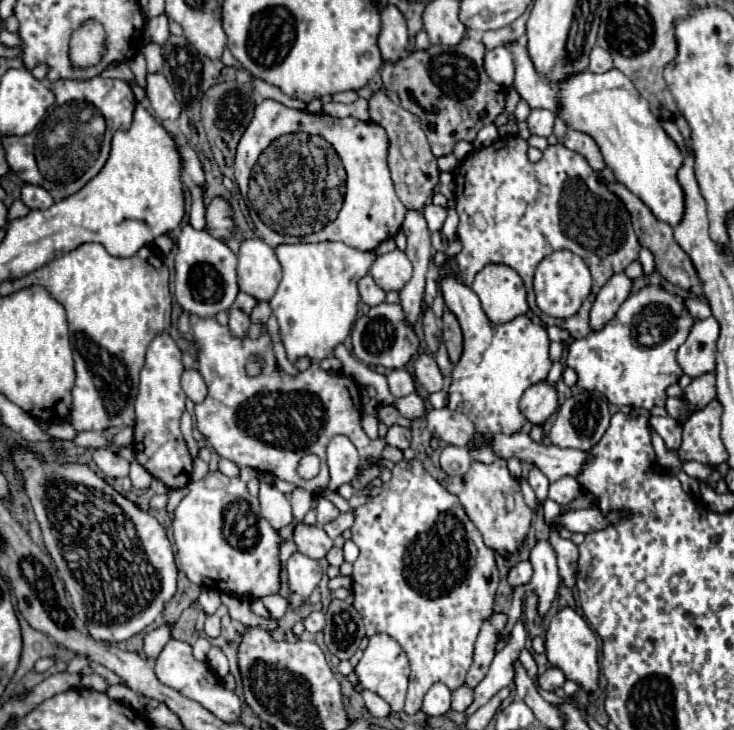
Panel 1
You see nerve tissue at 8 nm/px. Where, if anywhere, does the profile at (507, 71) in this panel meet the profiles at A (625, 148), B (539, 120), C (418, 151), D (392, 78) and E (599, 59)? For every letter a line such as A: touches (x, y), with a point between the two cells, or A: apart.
A: apart
B: apart
C: apart
D: touches (488, 75)
E: apart

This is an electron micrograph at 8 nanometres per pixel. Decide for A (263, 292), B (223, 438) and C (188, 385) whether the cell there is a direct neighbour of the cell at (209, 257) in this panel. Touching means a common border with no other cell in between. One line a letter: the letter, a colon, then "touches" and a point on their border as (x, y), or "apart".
A: touches (236, 274)
B: touches (198, 315)
C: apart

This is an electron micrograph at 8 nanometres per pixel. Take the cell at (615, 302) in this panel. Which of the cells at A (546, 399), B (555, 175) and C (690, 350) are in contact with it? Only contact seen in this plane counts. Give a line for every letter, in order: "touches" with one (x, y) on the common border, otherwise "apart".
A: apart
B: touches (596, 295)
C: apart

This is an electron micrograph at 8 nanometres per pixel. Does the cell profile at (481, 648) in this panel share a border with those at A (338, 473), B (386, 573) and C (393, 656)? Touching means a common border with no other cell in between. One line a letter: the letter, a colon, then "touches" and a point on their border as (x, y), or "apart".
A: apart
B: touches (474, 645)
C: apart

